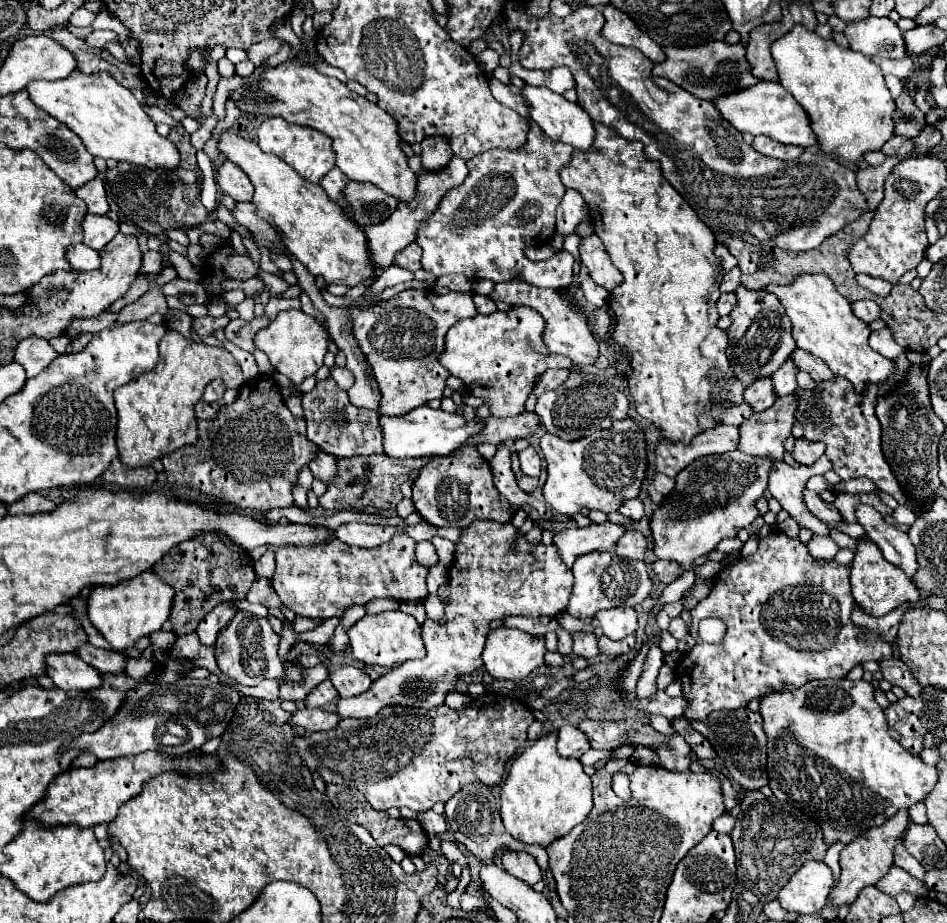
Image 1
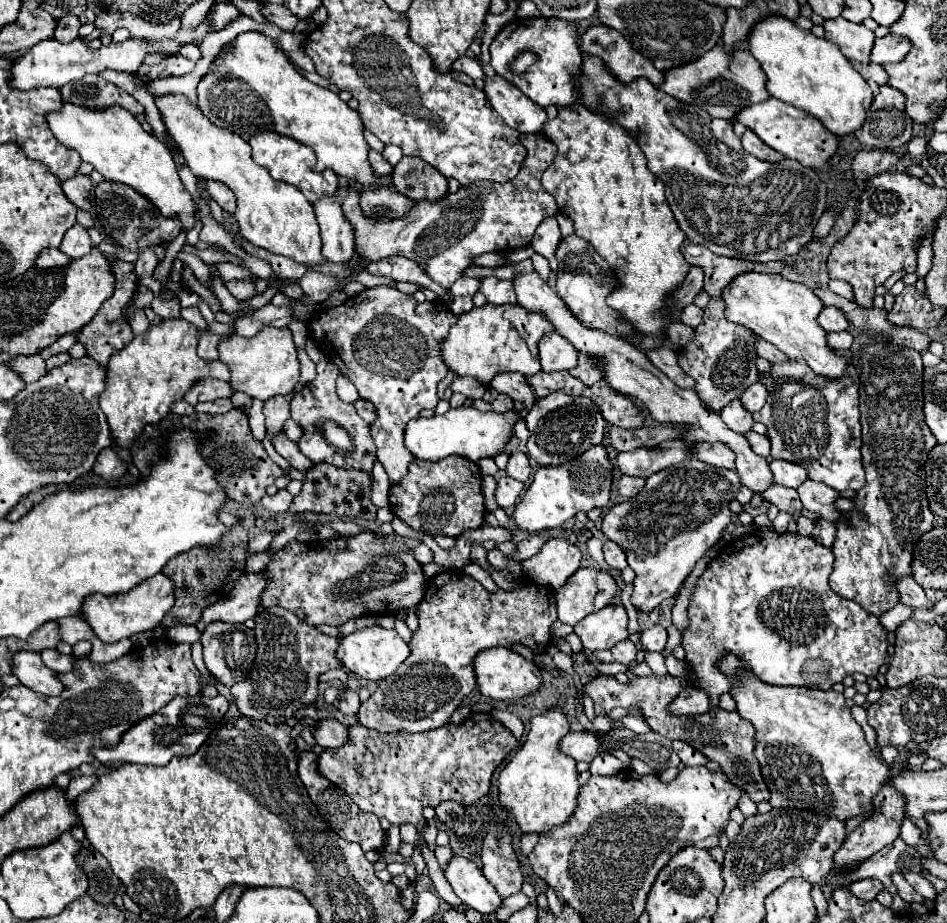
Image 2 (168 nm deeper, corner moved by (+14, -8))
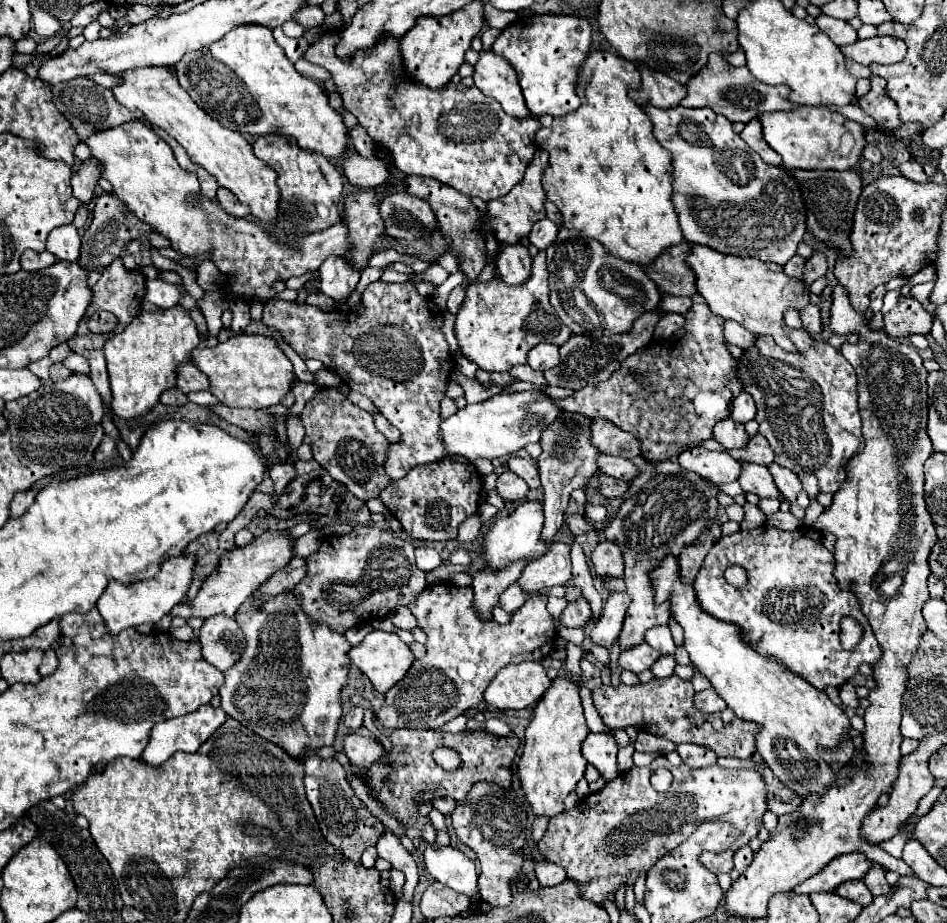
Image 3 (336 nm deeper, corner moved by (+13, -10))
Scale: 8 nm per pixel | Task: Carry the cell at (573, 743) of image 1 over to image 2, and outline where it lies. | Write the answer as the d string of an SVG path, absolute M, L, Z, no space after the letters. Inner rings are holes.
M587 731L569 733L565 741L561 741L561 751L569 753L575 761L591 763L593 757L601 751L601 743L593 733L587 733Z

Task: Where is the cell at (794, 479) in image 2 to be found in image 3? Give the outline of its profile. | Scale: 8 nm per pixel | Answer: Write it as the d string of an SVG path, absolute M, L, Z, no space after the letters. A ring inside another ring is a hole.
M770 463L768 469L770 469L772 477L774 477L776 487L780 489L780 493L782 493L782 497L786 501L790 501L792 505L798 505L802 509L806 509L810 505L810 499L808 499L806 491L802 489L802 483L800 483L800 479L798 479L798 475L794 471L790 471L786 467L780 467L778 463Z

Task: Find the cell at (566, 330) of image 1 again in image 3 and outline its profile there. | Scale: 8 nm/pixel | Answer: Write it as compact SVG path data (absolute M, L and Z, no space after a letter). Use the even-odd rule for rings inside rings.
M538 343L530 353L528 353L528 365L536 371L548 371L558 365L558 355L560 347L552 343Z

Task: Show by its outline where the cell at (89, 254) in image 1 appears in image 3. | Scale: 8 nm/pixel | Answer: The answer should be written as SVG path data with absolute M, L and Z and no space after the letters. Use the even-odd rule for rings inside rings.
M24 251L22 255L22 269L26 271L40 271L46 269L50 265L54 265L58 259L54 259L54 255L50 255L48 251Z

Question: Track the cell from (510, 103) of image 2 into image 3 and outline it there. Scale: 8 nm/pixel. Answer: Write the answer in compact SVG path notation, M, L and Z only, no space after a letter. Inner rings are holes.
M480 51L480 59L474 65L474 85L484 95L496 99L508 115L518 119L534 119L534 115L526 111L516 71L508 65L506 59L494 55L492 51Z

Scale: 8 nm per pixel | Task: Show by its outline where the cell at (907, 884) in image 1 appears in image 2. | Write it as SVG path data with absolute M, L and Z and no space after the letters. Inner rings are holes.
M861 879L861 881L855 881L855 883L849 885L849 891L851 891L855 897L863 899L863 901L873 901L875 895L877 895L881 889L883 889L883 885L881 885L881 881L877 881L877 879Z

